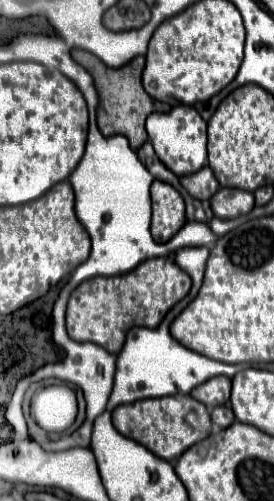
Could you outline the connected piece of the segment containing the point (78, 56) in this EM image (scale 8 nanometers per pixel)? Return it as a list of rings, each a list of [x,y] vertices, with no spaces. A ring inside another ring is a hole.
[[[71,50],[71,58],[77,64],[81,64],[93,76],[93,82],[95,82],[95,88],[97,88],[97,94],[99,94],[99,106],[97,106],[99,130],[105,136],[111,136],[111,134],[127,136],[131,148],[137,150],[139,144],[143,144],[147,140],[145,118],[147,118],[147,114],[151,114],[155,110],[151,96],[141,86],[141,72],[143,72],[143,66],[145,66],[145,58],[137,56],[121,68],[109,68],[97,56],[93,56],[85,50]]]

